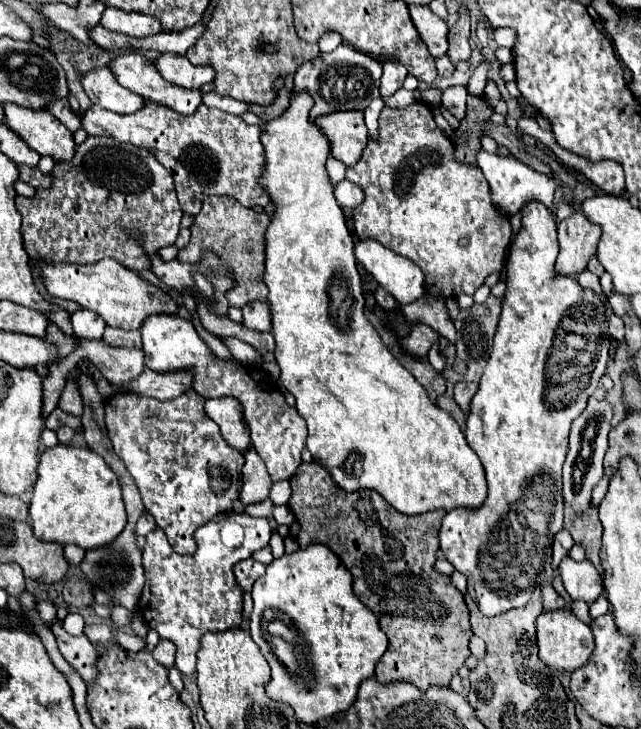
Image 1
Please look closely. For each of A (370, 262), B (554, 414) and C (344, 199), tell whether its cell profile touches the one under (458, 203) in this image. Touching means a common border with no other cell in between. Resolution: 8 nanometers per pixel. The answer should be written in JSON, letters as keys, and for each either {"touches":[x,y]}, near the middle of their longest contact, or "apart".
{"A":{"touches":[400,256]},"B":{"touches":[506,255]},"C":{"touches":[359,187]}}

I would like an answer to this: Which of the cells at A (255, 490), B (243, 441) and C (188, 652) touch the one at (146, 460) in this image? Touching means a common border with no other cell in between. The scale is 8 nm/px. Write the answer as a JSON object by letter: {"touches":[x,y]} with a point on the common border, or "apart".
{"A":{"touches":[241,476]},"B":{"touches":[219,429]},"C":{"touches":[192,535]}}

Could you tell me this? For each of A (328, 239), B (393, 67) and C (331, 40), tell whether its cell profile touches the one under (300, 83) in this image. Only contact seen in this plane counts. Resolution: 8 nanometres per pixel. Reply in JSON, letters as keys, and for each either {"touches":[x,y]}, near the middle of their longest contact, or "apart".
{"A":{"touches":[313,101]},"B":{"touches":[380,78]},"C":{"touches":[332,49]}}

